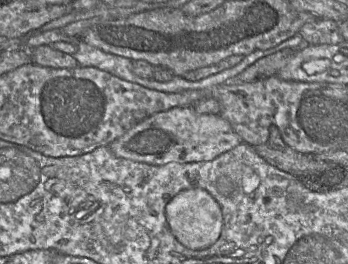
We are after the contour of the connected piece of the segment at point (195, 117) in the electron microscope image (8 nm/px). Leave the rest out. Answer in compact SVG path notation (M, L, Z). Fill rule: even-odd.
M174 107L144 119L109 144L119 158L150 165L212 161L242 143L241 137L221 115L199 114L193 107Z

